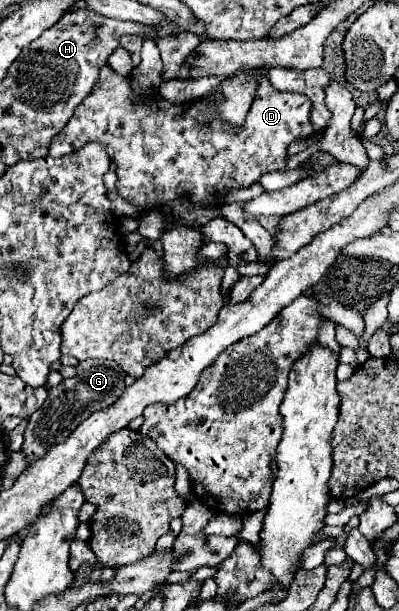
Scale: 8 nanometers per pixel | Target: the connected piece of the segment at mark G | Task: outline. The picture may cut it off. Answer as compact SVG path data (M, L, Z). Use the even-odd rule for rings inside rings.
M86 359L76 367L76 377L64 379L58 387L50 387L48 399L44 405L32 413L28 419L28 427L24 431L24 445L22 453L26 455L26 467L30 467L34 461L42 459L46 451L62 441L94 411L100 411L104 407L110 407L116 403L124 393L124 369L114 361L104 359Z

